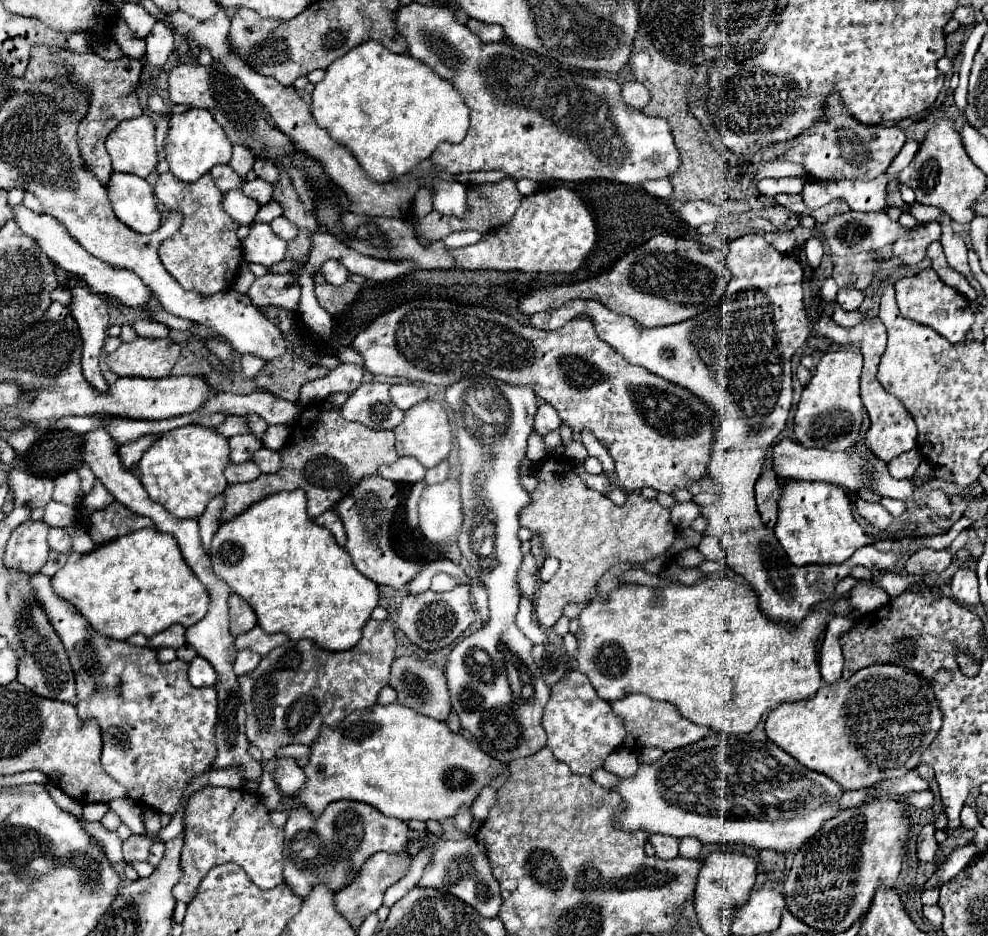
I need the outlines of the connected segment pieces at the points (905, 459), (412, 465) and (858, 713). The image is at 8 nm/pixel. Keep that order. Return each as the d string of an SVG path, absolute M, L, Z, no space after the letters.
M918 449L906 451L906 453L902 453L902 455L894 457L894 459L888 463L890 475L898 475L898 479L912 477L920 461L922 461L922 455L918 455Z
M398 457L392 465L386 465L380 471L384 479L390 479L394 483L416 483L426 473L426 469L414 457Z
M870 665L856 671L850 679L840 679L832 685L824 685L814 699L782 703L766 719L766 735L772 743L784 749L812 771L828 775L840 783L846 791L866 789L872 783L898 779L902 771L910 771L918 765L922 743L926 733L938 733L942 725L942 713L936 705L932 687L926 679L912 671L894 665Z

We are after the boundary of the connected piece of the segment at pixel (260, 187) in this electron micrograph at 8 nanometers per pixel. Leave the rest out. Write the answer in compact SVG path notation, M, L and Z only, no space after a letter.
M256 177L254 181L246 181L246 183L242 185L242 193L244 193L246 197L256 199L260 205L266 205L266 203L272 199L272 185L266 183L264 179Z

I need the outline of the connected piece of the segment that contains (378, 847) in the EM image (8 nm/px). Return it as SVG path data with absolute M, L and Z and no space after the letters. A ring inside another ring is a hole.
M334 801L318 819L304 805L298 805L290 811L284 825L284 881L302 897L308 895L314 883L326 883L332 891L338 891L372 853L404 851L406 841L408 825L404 821L386 817L362 801Z

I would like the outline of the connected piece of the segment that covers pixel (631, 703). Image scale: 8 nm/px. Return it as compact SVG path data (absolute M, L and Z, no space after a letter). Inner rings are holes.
M628 695L628 697L620 699L620 701L614 701L612 709L626 723L628 737L626 737L624 745L628 749L632 749L632 751L640 751L642 747L660 747L662 751L670 751L670 749L694 743L694 741L706 737L708 731L710 731L704 725L696 725L696 723L684 719L672 703L654 701L654 699L646 697L646 695Z

